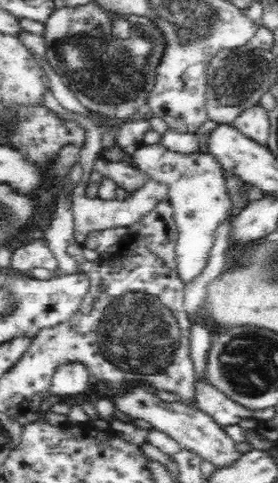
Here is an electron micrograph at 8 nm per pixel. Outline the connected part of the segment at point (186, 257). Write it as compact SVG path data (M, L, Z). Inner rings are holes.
M158 143L156 145L144 144L131 155L131 163L138 169L146 172L149 178L168 186L169 199L167 201L172 206L173 218L177 227L177 242L175 245L176 271L182 284L185 285L194 281L204 271L204 267L208 263L218 224L226 221L228 217L232 217L233 201L225 182L227 174L206 151L183 155L165 149Z

